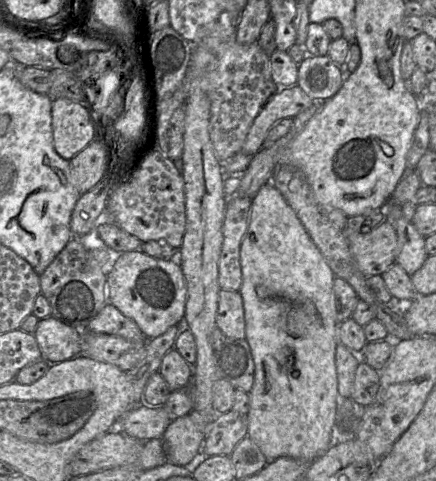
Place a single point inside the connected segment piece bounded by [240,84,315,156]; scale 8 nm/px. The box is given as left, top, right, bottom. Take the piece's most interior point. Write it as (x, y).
(286, 103)

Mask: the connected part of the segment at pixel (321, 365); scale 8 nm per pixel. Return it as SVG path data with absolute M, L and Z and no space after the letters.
M272 184L263 185L251 199L248 228L240 245L245 339L253 357L254 383L249 392L250 408L246 415L248 437L268 461L290 457L312 462L335 441L339 405L336 372L338 326L333 282L335 275L312 241L295 211Z

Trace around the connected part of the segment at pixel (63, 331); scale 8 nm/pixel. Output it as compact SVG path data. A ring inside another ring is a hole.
M54 316L39 319L34 336L49 364L72 359L82 353L82 332Z

